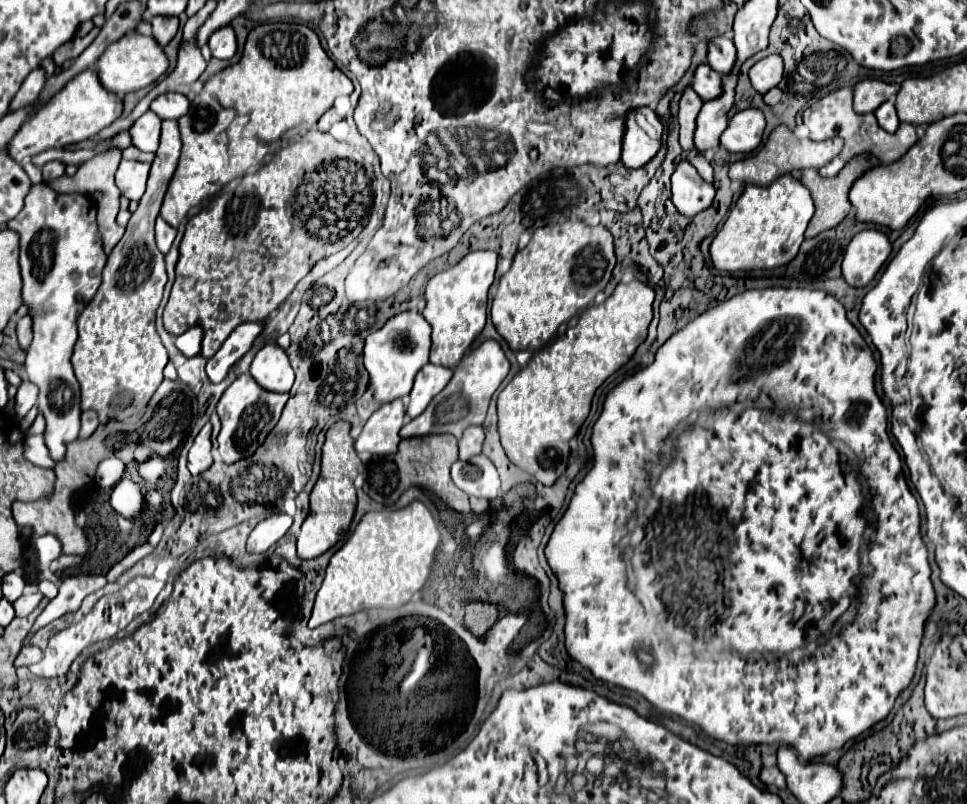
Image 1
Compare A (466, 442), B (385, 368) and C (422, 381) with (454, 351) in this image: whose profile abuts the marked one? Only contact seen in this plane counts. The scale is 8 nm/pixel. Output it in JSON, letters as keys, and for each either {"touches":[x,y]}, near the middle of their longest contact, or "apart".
{"A":"apart","B":{"touches":[430,333]},"C":{"touches":[440,365]}}

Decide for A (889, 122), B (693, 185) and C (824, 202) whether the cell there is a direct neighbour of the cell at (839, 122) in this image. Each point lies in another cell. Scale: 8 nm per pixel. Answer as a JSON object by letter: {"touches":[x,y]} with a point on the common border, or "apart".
{"A":{"touches":[884,128]},"B":"apart","C":{"touches":[843,165]}}

